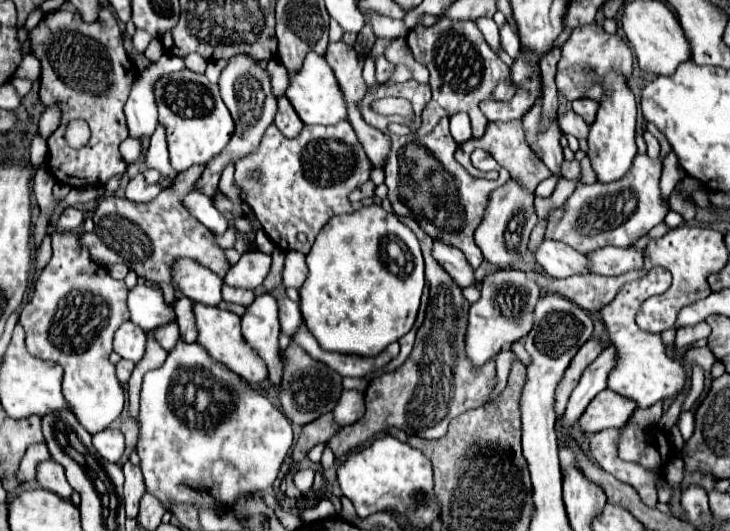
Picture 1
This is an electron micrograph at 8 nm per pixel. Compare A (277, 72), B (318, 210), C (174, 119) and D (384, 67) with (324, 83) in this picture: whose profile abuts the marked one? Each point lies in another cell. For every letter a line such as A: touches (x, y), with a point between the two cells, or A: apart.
A: touches (287, 84)
B: touches (325, 125)
C: apart
D: apart

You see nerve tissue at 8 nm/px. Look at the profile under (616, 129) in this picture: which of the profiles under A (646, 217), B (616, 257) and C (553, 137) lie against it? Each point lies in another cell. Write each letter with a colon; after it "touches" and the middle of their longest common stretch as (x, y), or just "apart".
A: touches (619, 178)
B: apart
C: apart

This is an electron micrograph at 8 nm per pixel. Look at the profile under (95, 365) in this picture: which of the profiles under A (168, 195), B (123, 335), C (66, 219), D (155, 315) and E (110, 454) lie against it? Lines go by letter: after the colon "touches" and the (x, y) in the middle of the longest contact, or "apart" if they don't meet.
A: touches (89, 254)
B: touches (115, 332)
C: touches (64, 231)
D: touches (126, 305)
E: touches (101, 430)

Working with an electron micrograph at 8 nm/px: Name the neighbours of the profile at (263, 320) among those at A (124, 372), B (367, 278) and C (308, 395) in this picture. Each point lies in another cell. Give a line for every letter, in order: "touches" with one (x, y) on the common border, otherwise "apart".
A: apart
B: apart
C: touches (282, 367)

